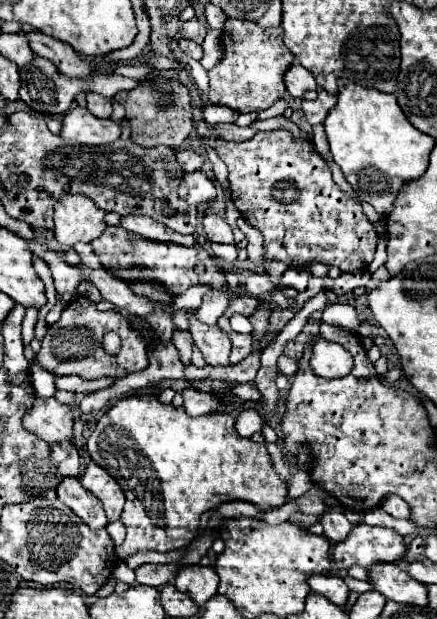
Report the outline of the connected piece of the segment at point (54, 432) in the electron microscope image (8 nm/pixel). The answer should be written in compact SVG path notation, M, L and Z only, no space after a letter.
M37 398L23 426L49 444L73 442L73 412L55 398Z

